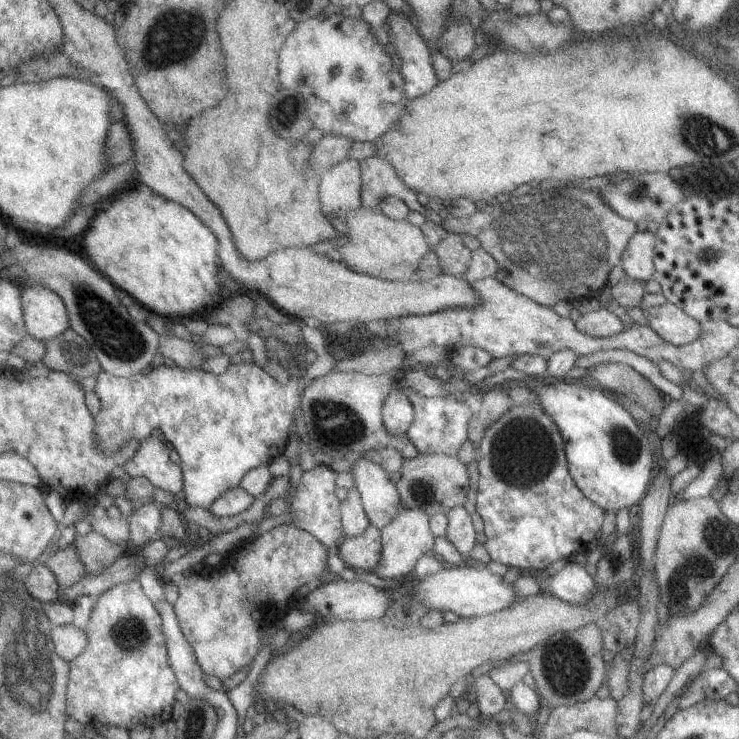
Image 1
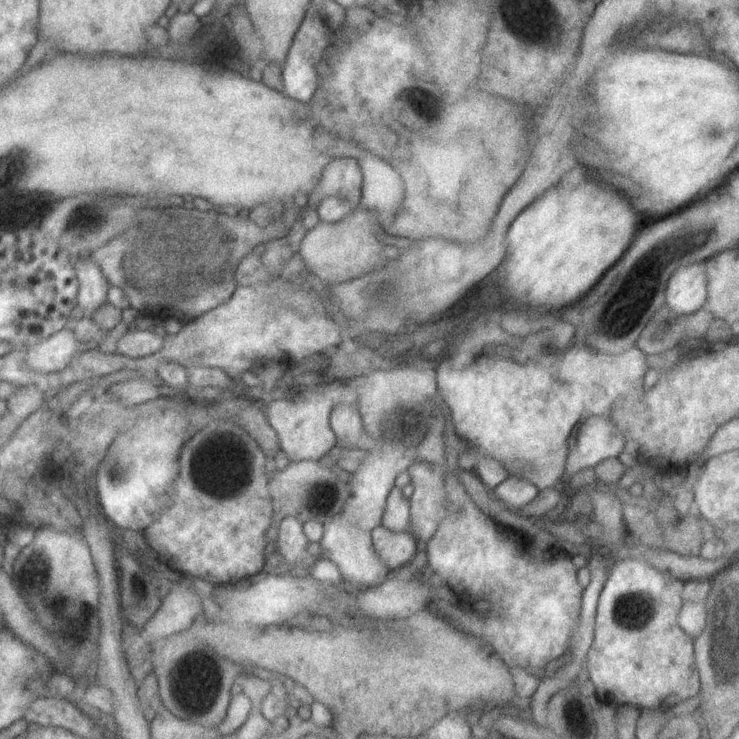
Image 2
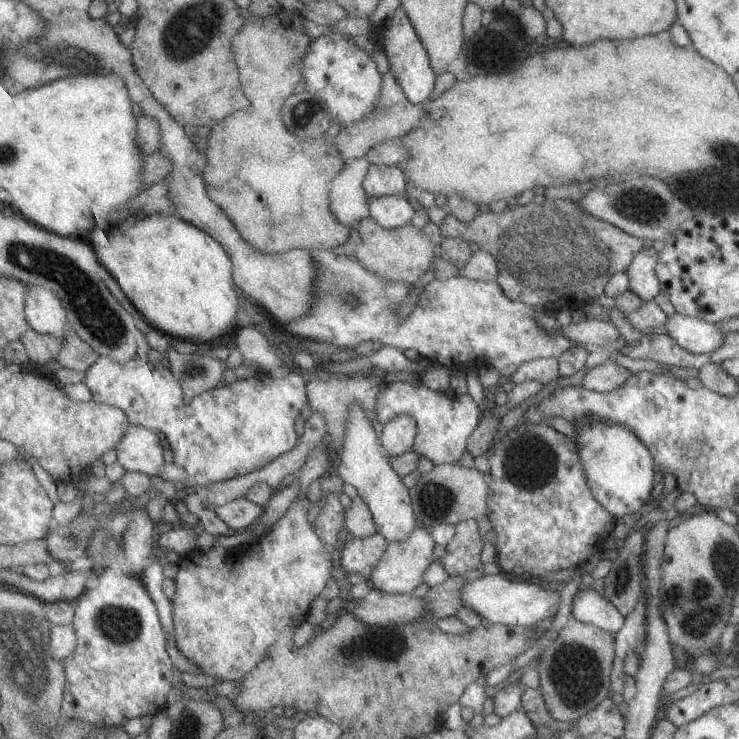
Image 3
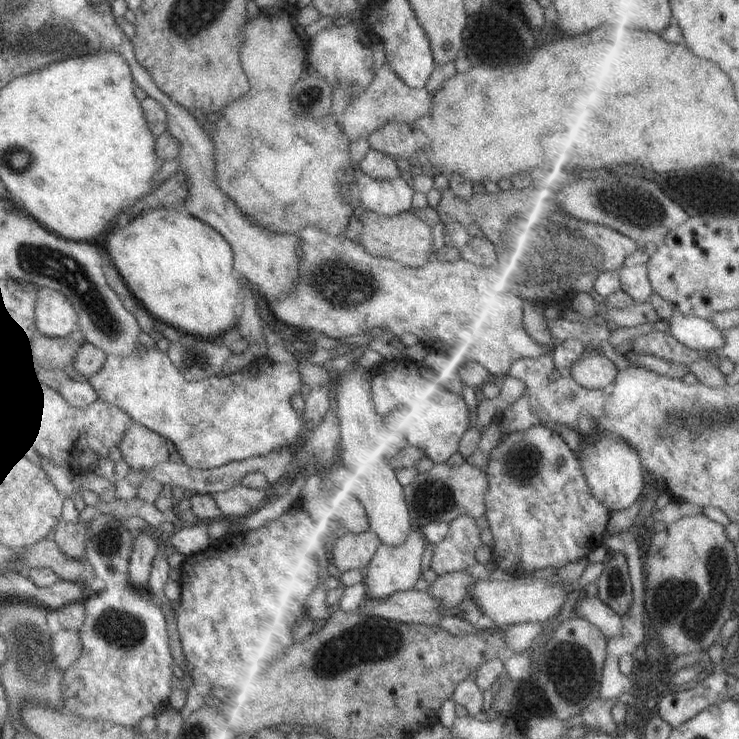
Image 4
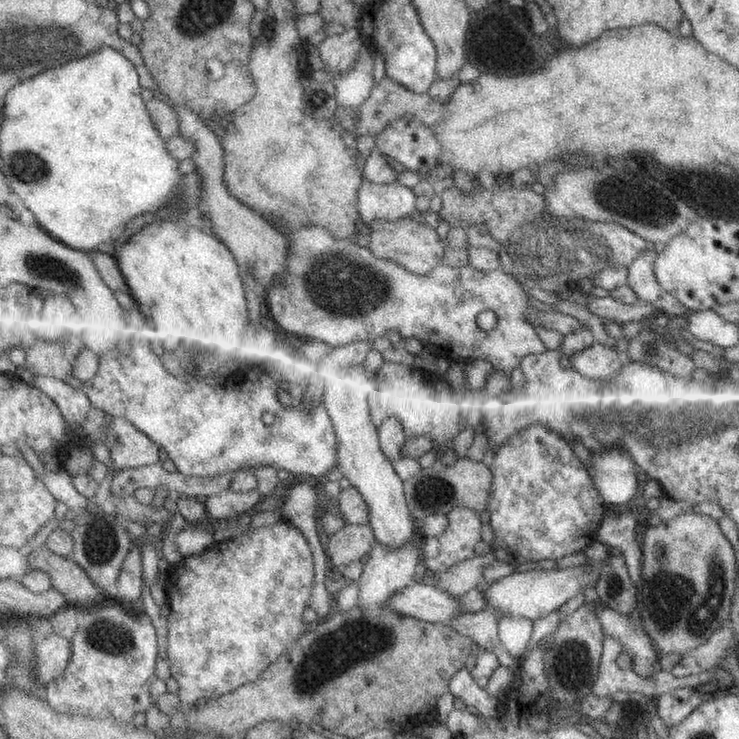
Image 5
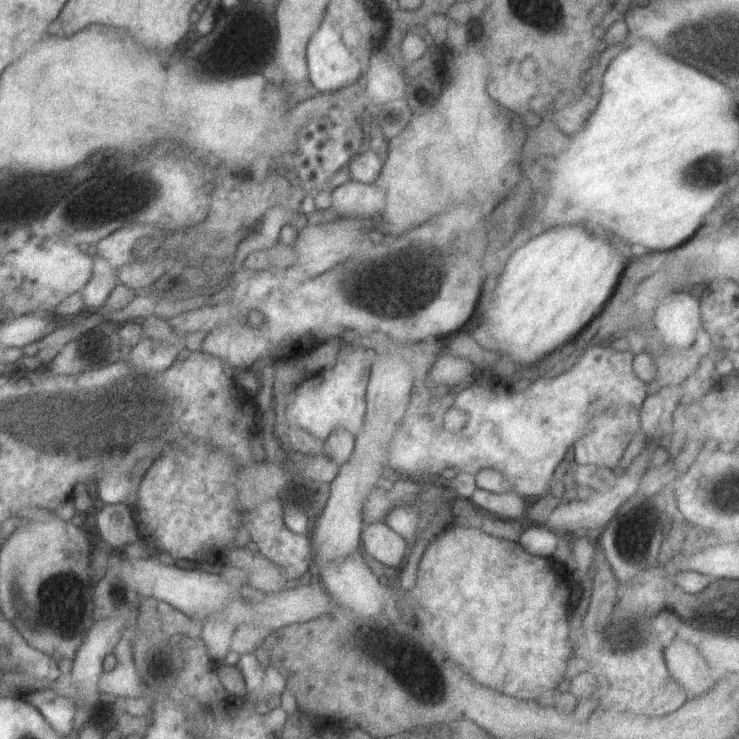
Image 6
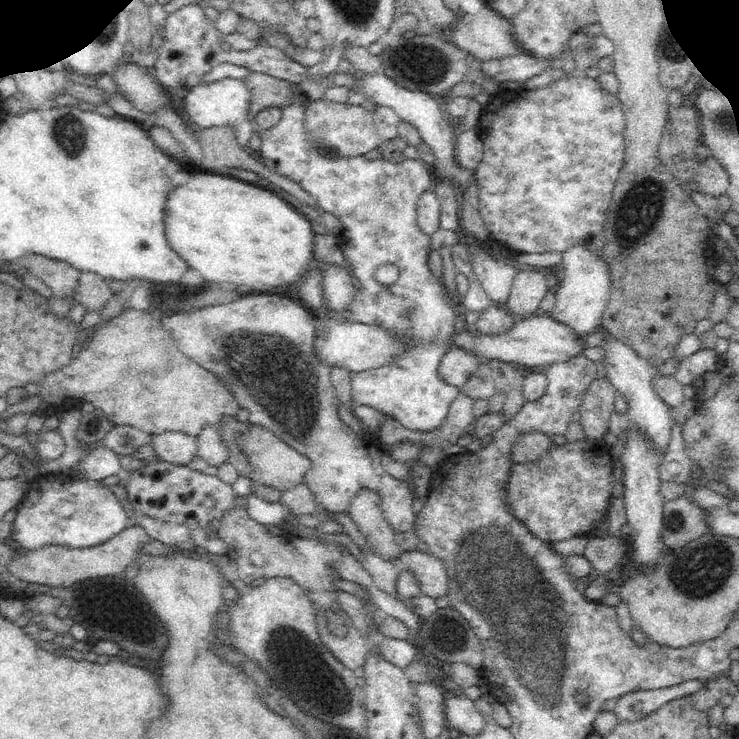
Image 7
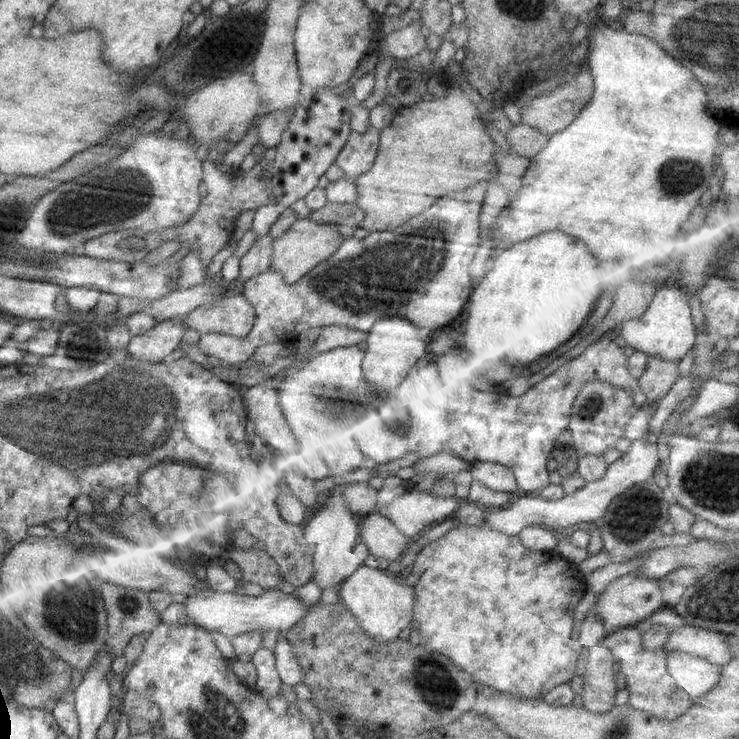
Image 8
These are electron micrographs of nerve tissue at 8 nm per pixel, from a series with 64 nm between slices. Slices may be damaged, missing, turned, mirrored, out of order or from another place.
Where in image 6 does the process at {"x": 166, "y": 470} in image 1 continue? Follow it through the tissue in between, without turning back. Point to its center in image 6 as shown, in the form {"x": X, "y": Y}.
{"x": 606, "y": 441}

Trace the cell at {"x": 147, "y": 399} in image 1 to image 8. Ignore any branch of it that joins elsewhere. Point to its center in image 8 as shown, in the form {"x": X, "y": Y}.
{"x": 429, "y": 411}

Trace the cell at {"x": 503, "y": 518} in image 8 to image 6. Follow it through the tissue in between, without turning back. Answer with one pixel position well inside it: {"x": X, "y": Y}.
{"x": 595, "y": 514}

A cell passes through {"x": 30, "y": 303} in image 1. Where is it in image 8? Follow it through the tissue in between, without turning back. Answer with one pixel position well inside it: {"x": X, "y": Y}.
{"x": 665, "y": 332}

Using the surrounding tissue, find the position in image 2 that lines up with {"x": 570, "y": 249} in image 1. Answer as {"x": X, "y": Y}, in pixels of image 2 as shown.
{"x": 159, "y": 266}

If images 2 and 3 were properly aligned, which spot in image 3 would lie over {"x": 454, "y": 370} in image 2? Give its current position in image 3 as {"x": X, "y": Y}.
{"x": 288, "y": 385}

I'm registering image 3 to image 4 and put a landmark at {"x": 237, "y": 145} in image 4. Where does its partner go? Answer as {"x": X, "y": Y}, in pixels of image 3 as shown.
{"x": 238, "y": 158}

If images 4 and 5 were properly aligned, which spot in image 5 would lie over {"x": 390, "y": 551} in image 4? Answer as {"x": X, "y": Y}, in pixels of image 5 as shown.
{"x": 388, "y": 545}

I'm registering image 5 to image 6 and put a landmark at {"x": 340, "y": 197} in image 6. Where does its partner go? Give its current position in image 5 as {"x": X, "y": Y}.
{"x": 403, "y": 198}

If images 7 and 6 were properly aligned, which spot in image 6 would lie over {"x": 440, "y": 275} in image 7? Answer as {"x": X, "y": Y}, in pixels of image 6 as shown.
{"x": 432, "y": 469}

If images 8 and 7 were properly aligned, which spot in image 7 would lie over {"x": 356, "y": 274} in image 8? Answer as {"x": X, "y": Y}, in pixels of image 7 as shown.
{"x": 281, "y": 406}

